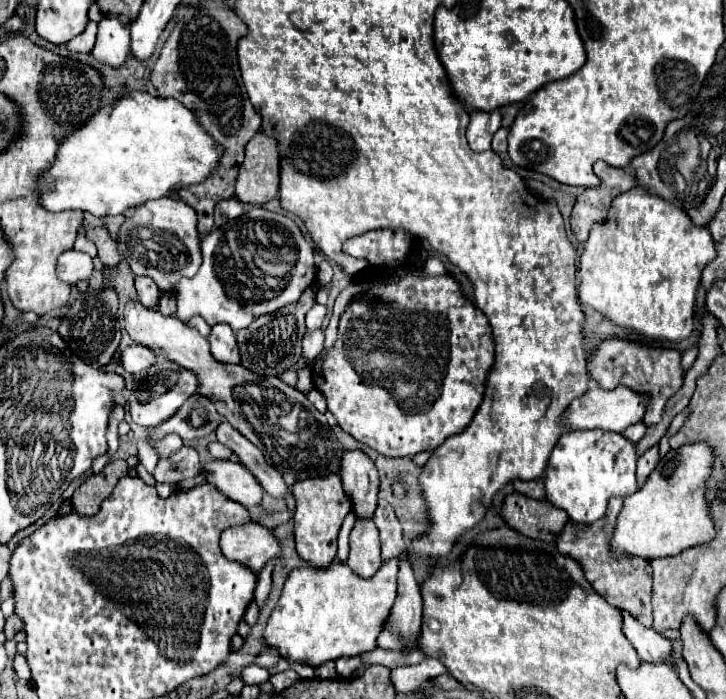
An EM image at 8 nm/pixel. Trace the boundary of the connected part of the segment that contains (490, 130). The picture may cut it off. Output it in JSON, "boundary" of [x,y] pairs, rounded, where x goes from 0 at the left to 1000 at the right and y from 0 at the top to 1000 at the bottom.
{"boundary":[[[646,159],[646,182],[643,182],[643,202],[646,210],[657,219],[676,213],[676,196],[690,182],[690,162],[682,159]]]}

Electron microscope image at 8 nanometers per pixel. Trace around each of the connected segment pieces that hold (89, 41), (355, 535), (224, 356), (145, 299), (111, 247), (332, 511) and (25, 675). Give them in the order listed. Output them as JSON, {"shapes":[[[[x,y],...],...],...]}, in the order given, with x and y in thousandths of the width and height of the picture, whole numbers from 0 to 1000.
{"shapes":[[[[125,30],[112,50],[101,53],[101,56],[92,62],[92,70],[95,70],[98,76],[123,76],[123,73],[128,70],[128,64],[131,64],[131,47],[134,47],[134,36]]],[[[494,742],[483,760],[483,791],[478,808],[500,828],[514,825],[525,811],[522,763],[511,742]]],[[[310,462],[293,465],[285,485],[291,494],[291,508],[302,519],[329,519],[329,499],[326,499],[324,476],[315,465]]],[[[186,396],[186,416],[189,416],[189,428],[200,439],[216,436],[216,431],[219,431],[219,413],[211,405],[211,399],[205,399],[205,396]]],[[[134,325],[134,328],[125,328],[120,333],[125,339],[125,345],[134,351],[134,368],[136,373],[145,379],[145,382],[158,382],[169,373],[167,368],[167,359],[161,356],[161,345],[147,333],[145,325]]],[[[456,680],[448,685],[437,682],[437,685],[409,688],[401,702],[409,717],[409,728],[406,728],[406,740],[404,740],[404,748],[406,748],[404,768],[406,768],[409,794],[428,811],[448,814],[450,808],[456,808],[461,803],[464,763],[470,757],[475,737],[483,731],[483,714],[475,708],[475,702],[470,697],[470,685],[464,680]]],[[[21,937],[21,946],[18,946],[18,957],[21,957],[21,963],[23,963],[23,969],[26,971],[43,971],[43,957],[40,957],[40,951],[37,951],[37,943],[32,940],[32,937]]]]}

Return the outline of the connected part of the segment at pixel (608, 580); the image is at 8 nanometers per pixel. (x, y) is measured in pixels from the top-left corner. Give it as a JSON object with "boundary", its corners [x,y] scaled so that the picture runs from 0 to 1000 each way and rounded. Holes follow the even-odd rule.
{"boundary":[[[842,711],[836,720],[836,734],[828,745],[820,745],[817,751],[789,751],[784,757],[784,745],[775,754],[775,760],[767,768],[767,788],[778,797],[789,797],[803,820],[806,828],[817,837],[817,843],[844,868],[866,874],[883,894],[897,897],[899,891],[897,848],[899,817],[894,803],[883,797],[855,797],[844,800],[839,794],[839,771],[847,754],[847,742],[855,731],[855,711]],[[795,754],[795,757],[792,757]]]}

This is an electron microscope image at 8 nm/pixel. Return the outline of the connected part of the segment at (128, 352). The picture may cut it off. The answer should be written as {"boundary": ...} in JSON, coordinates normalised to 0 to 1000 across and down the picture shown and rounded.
{"boundary":[[[180,494],[172,502],[167,502],[164,522],[172,534],[186,536],[186,534],[194,534],[194,531],[205,528],[213,519],[213,514],[216,514],[216,508],[208,499],[194,496],[194,494]]]}

